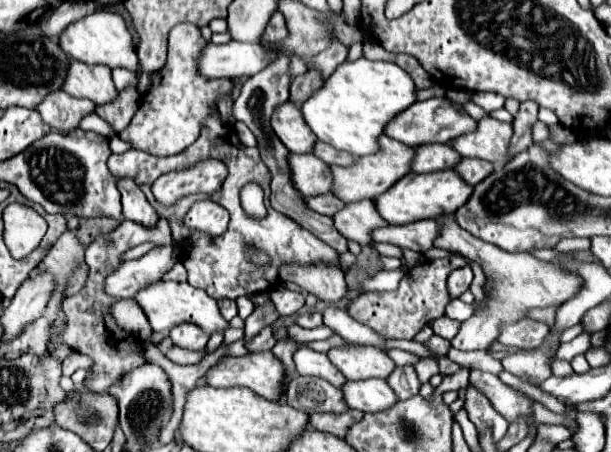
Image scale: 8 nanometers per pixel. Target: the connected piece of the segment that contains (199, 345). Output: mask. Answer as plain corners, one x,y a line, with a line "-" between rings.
181,324
181,326
175,326
171,330
169,338
173,340
175,346
191,348
191,350
203,350
207,340
209,340
209,334
205,334
201,328
193,326
193,324

